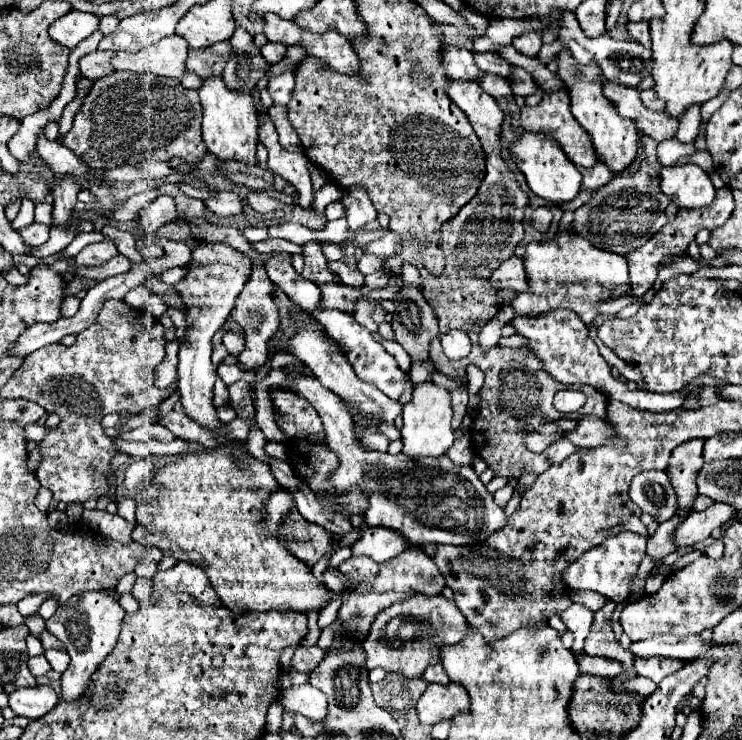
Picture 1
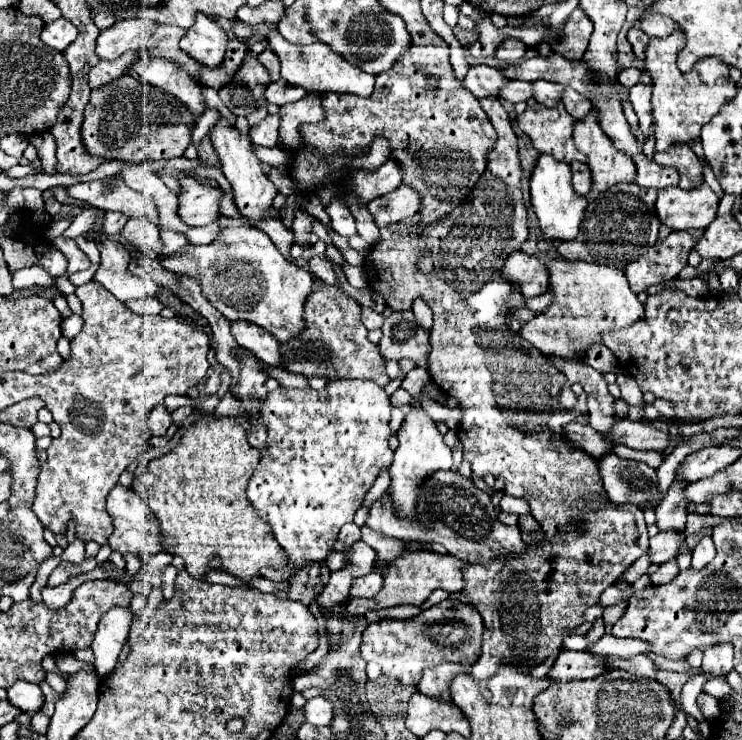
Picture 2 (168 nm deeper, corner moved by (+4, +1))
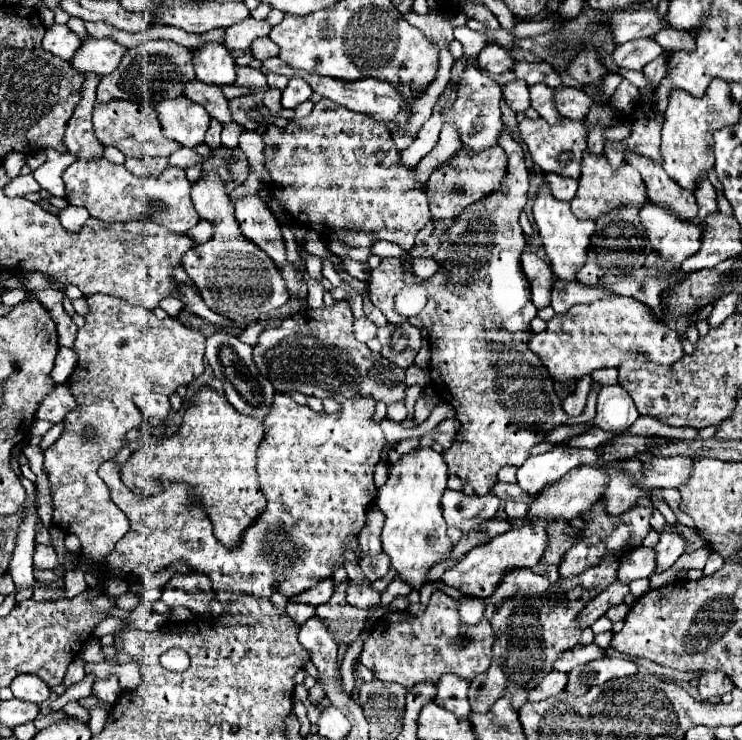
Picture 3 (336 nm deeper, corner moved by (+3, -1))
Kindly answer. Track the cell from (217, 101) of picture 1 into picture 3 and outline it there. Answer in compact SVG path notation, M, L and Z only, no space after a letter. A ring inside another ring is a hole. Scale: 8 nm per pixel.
M248 195L238 199L234 207L234 217L240 225L242 237L258 245L274 261L276 269L282 269L286 263L286 241L266 203L258 195Z

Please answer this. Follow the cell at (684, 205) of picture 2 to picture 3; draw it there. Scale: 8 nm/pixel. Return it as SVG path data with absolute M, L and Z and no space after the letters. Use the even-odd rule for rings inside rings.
M654 203L640 209L640 221L644 227L644 237L668 265L682 265L686 257L698 253L702 225L674 219L670 211Z

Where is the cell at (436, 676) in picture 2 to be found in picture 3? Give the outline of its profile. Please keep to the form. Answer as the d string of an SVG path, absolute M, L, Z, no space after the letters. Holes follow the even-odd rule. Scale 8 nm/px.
M452 673L442 677L438 685L438 695L434 699L436 705L452 711L456 717L468 717L470 705L468 705L468 681L462 681L462 677L454 677Z

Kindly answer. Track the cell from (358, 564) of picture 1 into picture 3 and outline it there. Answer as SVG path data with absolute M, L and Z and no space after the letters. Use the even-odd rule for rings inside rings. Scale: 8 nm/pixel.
M348 585L346 589L346 601L352 605L352 607L358 607L358 609L370 609L370 607L376 607L380 603L380 595L374 593L372 587L354 587L354 585Z

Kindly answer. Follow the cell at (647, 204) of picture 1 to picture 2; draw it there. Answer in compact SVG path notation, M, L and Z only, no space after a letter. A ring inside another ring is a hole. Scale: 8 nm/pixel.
M617 183L609 187L587 205L577 237L557 245L559 255L565 259L585 259L589 263L625 269L625 263L639 259L653 243L657 243L661 221L655 213L655 201L657 191L637 187L637 183Z

